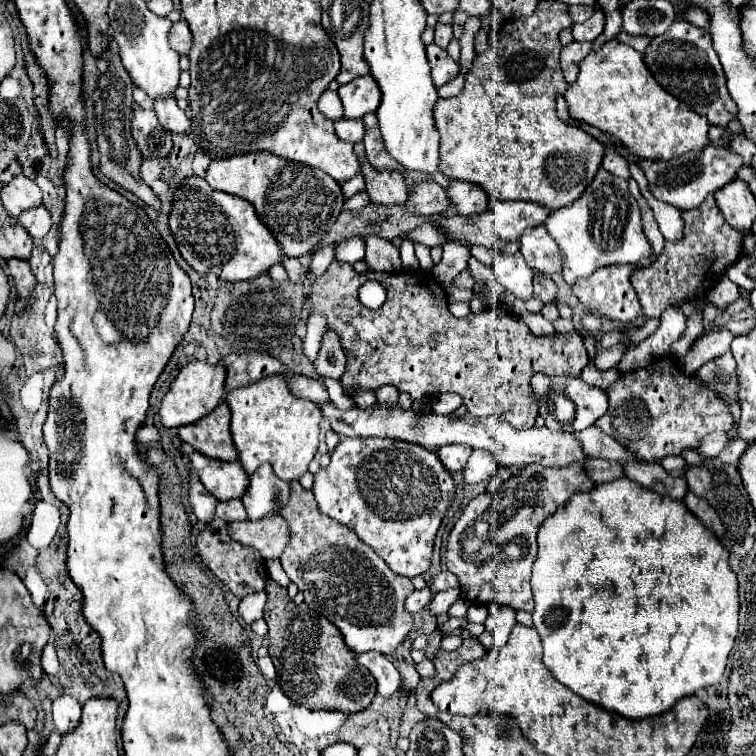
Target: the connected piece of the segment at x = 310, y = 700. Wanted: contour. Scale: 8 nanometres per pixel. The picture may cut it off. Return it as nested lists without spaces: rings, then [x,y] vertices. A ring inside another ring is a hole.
[[[274,581],[266,583],[266,607],[264,621],[268,623],[268,653],[278,671],[276,685],[286,693],[286,697],[304,705],[306,709],[324,709],[340,713],[360,713],[364,711],[376,695],[376,679],[372,673],[356,661],[356,655],[342,643],[338,627],[334,627],[326,617],[318,617],[306,603],[294,605],[286,589]]]

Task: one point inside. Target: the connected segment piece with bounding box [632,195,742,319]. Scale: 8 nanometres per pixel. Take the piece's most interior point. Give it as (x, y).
(686, 269)

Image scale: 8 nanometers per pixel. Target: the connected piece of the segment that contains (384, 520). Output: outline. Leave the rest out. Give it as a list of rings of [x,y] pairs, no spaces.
[[[342,437],[330,465],[314,475],[312,493],[324,515],[356,531],[394,573],[412,579],[432,565],[434,537],[456,485],[434,451],[394,439]]]

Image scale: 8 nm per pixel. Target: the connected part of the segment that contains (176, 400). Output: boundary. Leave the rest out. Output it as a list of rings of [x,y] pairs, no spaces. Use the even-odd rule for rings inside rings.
[[[190,361],[188,365],[184,365],[178,371],[178,375],[174,377],[168,393],[162,399],[162,405],[158,411],[162,425],[168,429],[174,429],[180,425],[196,423],[198,419],[206,417],[224,399],[224,393],[226,393],[224,391],[224,379],[226,379],[226,369],[222,367],[222,363],[210,365],[208,361]]]

